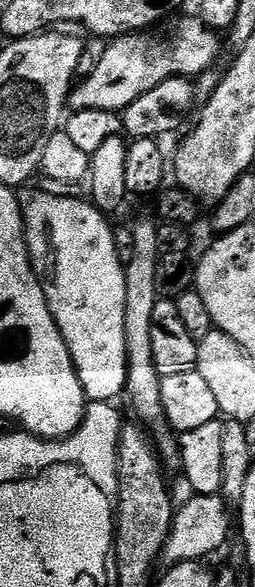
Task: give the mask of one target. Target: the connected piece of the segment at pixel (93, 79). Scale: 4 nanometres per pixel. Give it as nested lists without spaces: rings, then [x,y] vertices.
[[[199,18],[185,20],[177,28],[177,41],[173,48],[169,44],[149,44],[145,34],[126,34],[108,41],[105,53],[95,66],[93,71],[84,78],[76,81],[71,92],[72,111],[79,110],[107,110],[114,114],[121,114],[125,108],[131,106],[137,98],[147,94],[157,84],[162,83],[168,76],[187,76],[190,78],[200,77],[202,72],[210,71],[214,67],[217,55],[221,52],[221,40],[214,29],[209,28]]]

